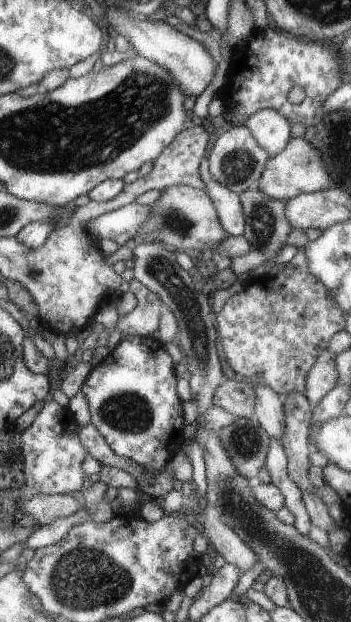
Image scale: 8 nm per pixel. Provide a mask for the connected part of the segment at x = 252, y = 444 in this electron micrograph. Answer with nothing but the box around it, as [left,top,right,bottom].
[218,418,270,480]

